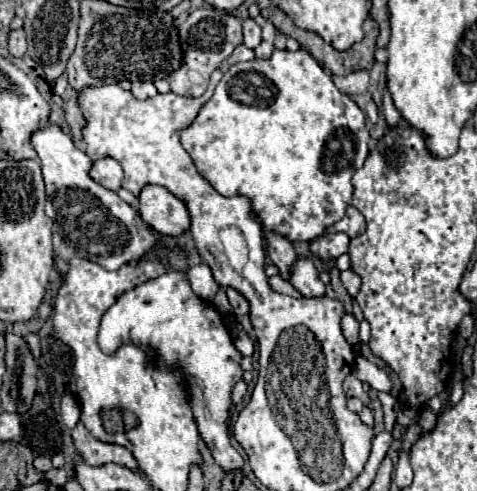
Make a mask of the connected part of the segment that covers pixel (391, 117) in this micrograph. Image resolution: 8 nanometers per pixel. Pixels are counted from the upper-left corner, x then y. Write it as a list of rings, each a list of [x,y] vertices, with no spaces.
[[[384,88],[384,94],[382,94],[382,106],[384,106],[384,116],[386,116],[388,126],[396,126],[402,118],[400,118],[400,112],[394,108],[394,102],[392,102],[392,98],[390,98],[388,88]]]

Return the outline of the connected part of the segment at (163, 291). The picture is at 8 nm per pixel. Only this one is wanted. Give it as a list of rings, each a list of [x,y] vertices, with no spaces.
[[[178,270],[148,280],[122,294],[106,310],[98,332],[100,348],[106,354],[112,354],[120,344],[128,342],[150,346],[168,364],[176,364],[188,374],[192,412],[202,440],[224,472],[242,470],[244,460],[232,448],[228,438],[228,412],[232,406],[230,392],[232,386],[242,378],[242,356],[238,354],[220,312],[212,306],[212,302],[202,300],[192,292],[186,272]]]

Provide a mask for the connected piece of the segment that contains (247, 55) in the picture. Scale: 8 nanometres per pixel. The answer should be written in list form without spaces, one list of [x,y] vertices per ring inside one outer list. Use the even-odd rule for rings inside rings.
[[[240,44],[240,46],[234,48],[234,52],[232,52],[232,56],[228,58],[228,62],[230,62],[230,64],[238,64],[238,62],[252,60],[252,58],[254,58],[254,50],[250,50],[250,48],[246,48],[244,44]]]

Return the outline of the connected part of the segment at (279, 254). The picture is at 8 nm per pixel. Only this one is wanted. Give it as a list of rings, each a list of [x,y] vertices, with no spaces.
[[[264,232],[266,242],[268,242],[268,258],[280,268],[280,276],[288,278],[290,276],[290,268],[296,260],[296,252],[290,240],[286,240],[284,236],[278,236],[276,232]]]

